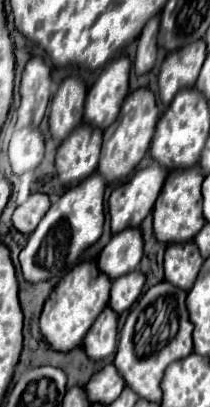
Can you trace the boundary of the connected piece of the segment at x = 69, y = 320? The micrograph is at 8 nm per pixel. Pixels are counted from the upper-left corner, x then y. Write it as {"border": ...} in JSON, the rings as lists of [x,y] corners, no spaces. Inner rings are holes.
{"border":[[[83,262],[69,270],[69,274],[65,274],[65,278],[51,292],[41,314],[39,326],[47,344],[55,352],[71,352],[73,348],[79,348],[95,318],[105,310],[109,302],[109,290],[109,278],[105,278],[105,274],[101,274],[101,270],[97,270],[93,262]]]}

